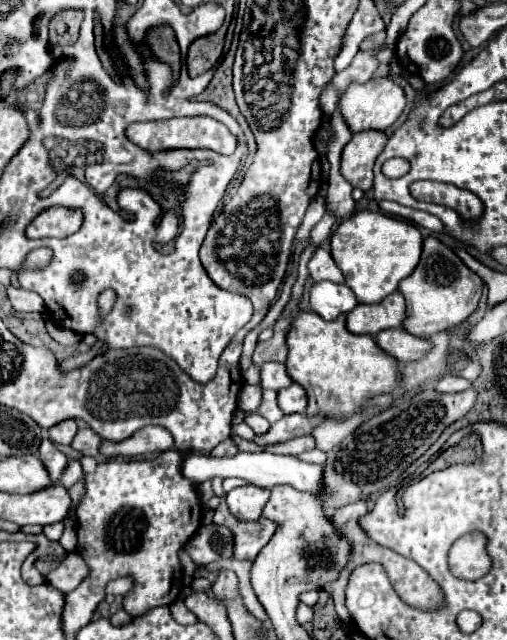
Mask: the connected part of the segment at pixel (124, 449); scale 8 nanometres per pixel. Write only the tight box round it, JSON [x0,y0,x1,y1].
[100,425,174,459]

